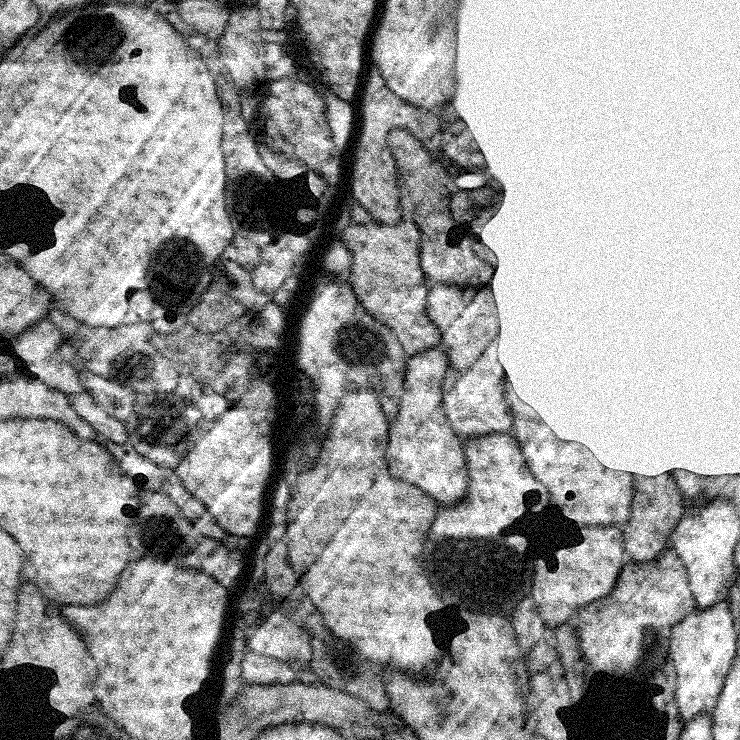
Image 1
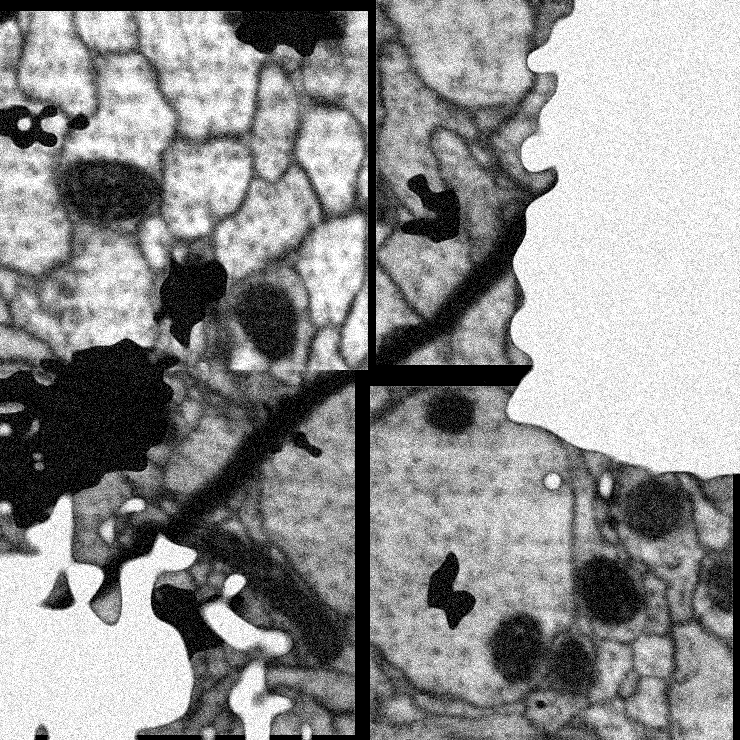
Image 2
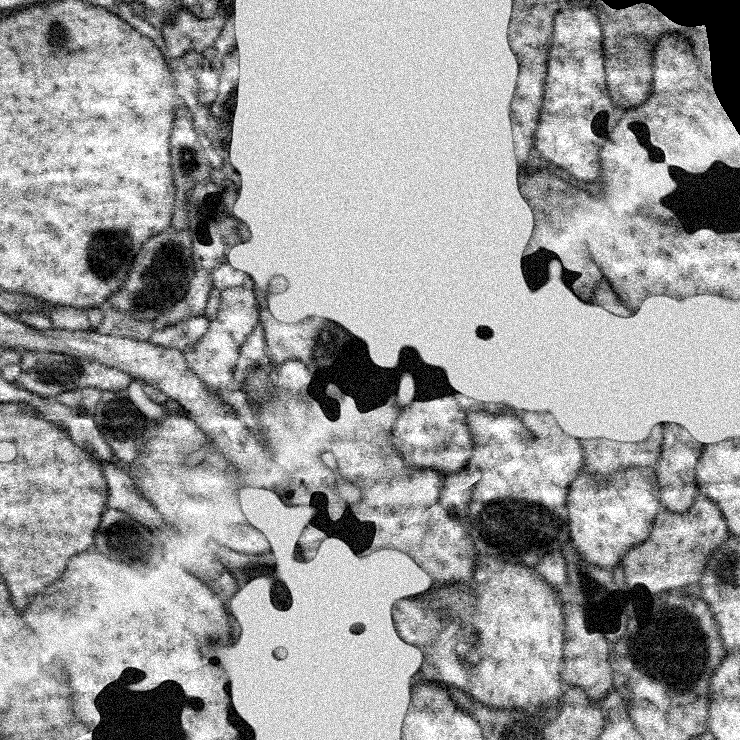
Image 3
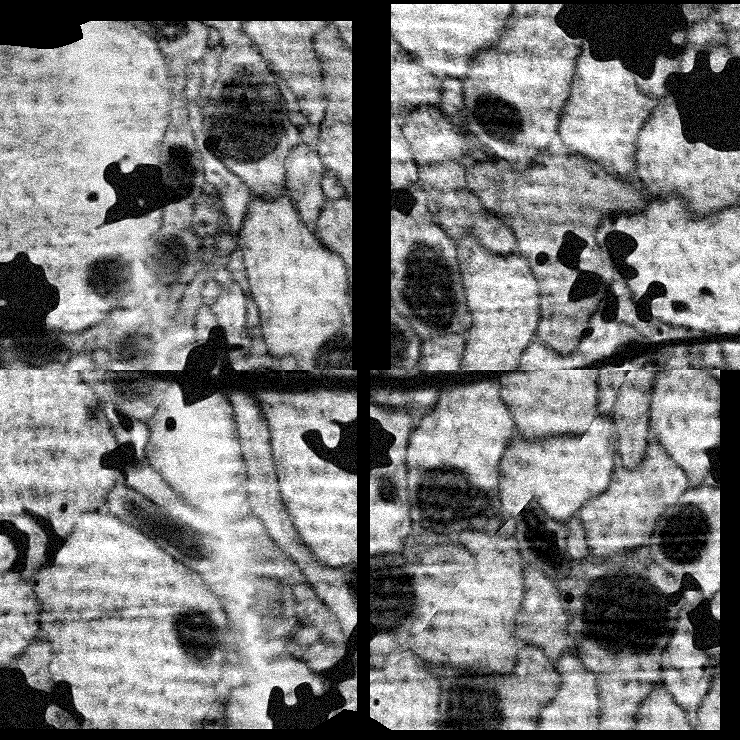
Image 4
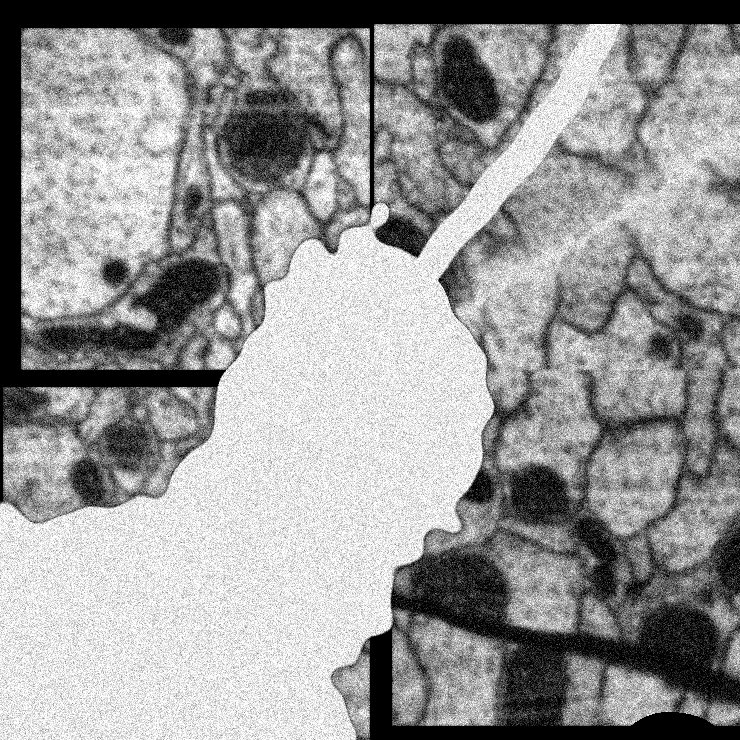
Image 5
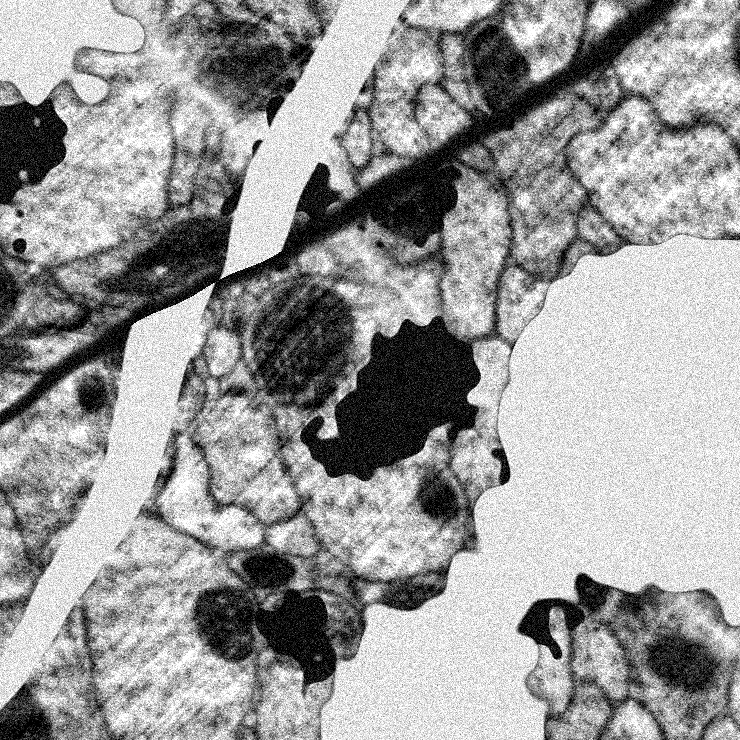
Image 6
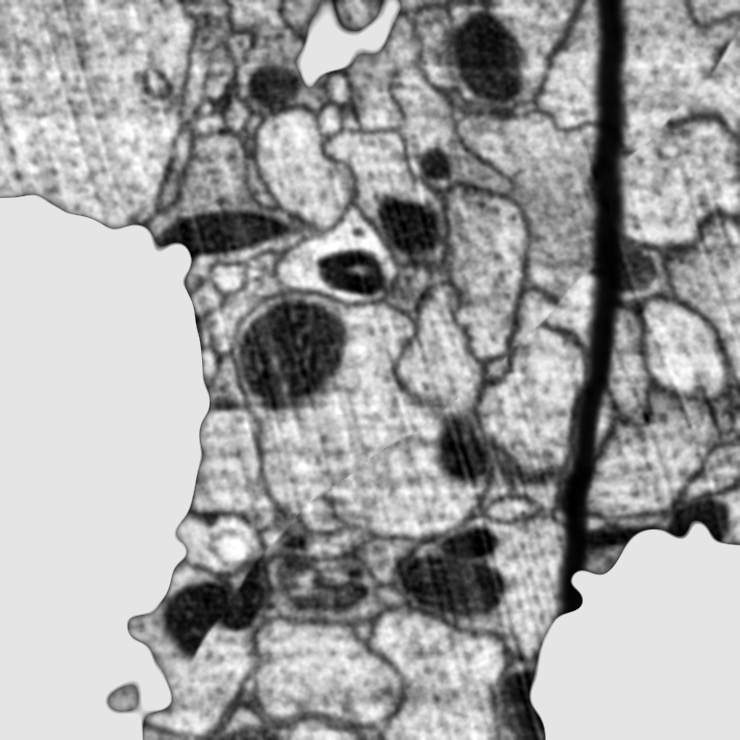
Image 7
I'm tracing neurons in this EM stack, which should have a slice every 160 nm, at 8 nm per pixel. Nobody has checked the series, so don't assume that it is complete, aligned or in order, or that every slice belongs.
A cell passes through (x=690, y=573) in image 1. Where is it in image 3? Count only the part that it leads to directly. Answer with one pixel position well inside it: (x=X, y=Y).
(x=732, y=471)

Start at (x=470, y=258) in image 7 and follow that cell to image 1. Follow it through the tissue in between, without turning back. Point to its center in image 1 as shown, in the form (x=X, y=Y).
(x=482, y=326)

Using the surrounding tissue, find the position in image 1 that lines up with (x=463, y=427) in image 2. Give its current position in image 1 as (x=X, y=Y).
(x=108, y=42)

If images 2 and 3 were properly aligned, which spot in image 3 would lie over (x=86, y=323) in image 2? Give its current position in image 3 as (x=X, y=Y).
(x=494, y=672)

